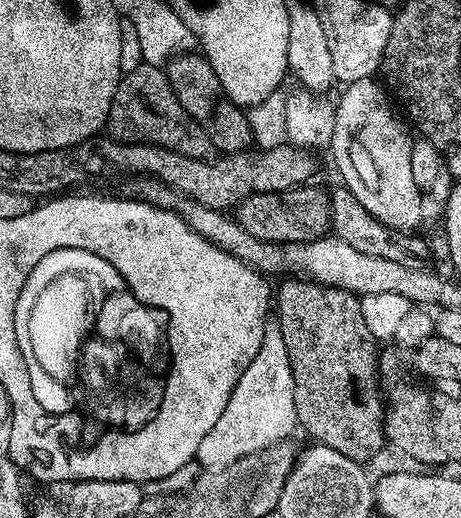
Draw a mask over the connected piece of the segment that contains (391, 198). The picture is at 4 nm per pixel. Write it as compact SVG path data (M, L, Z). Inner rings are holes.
M360 78L341 89L342 98L338 98L335 105L336 127L328 148L334 151L334 164L342 175L341 183L368 210L368 214L396 232L410 234L422 220L424 196L423 189L412 176L416 144L410 141L411 129L407 121L394 113L395 105L387 89L376 81Z

